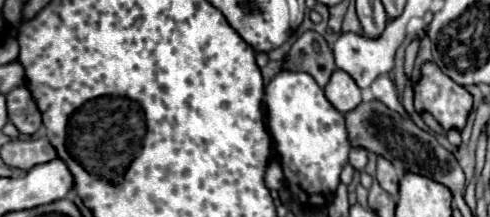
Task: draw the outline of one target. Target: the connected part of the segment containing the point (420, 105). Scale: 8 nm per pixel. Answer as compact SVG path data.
M427 61L421 67L421 77L417 83L413 83L413 101L415 101L415 111L417 113L431 113L439 125L443 129L457 129L459 133L463 131L463 127L467 125L469 113L473 111L473 95L463 87L457 85L451 77L443 75L443 71L439 71L439 65L435 61Z

